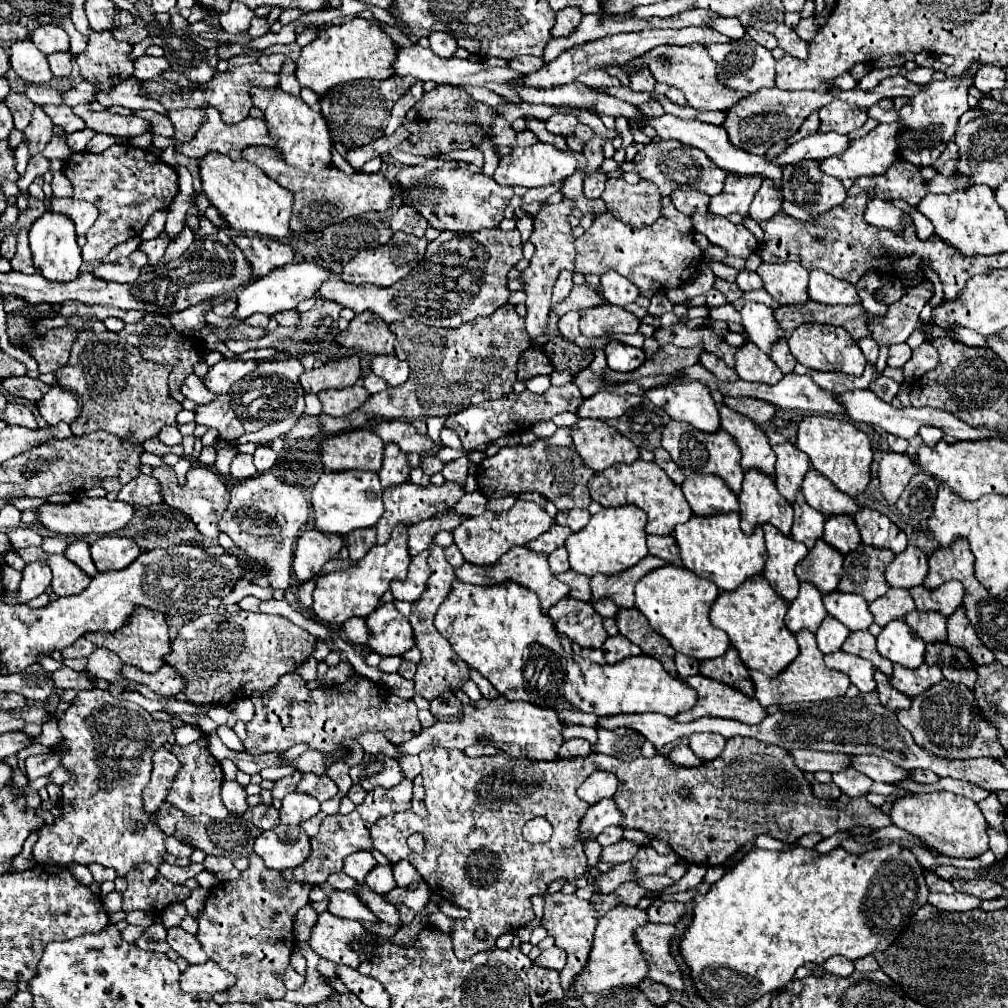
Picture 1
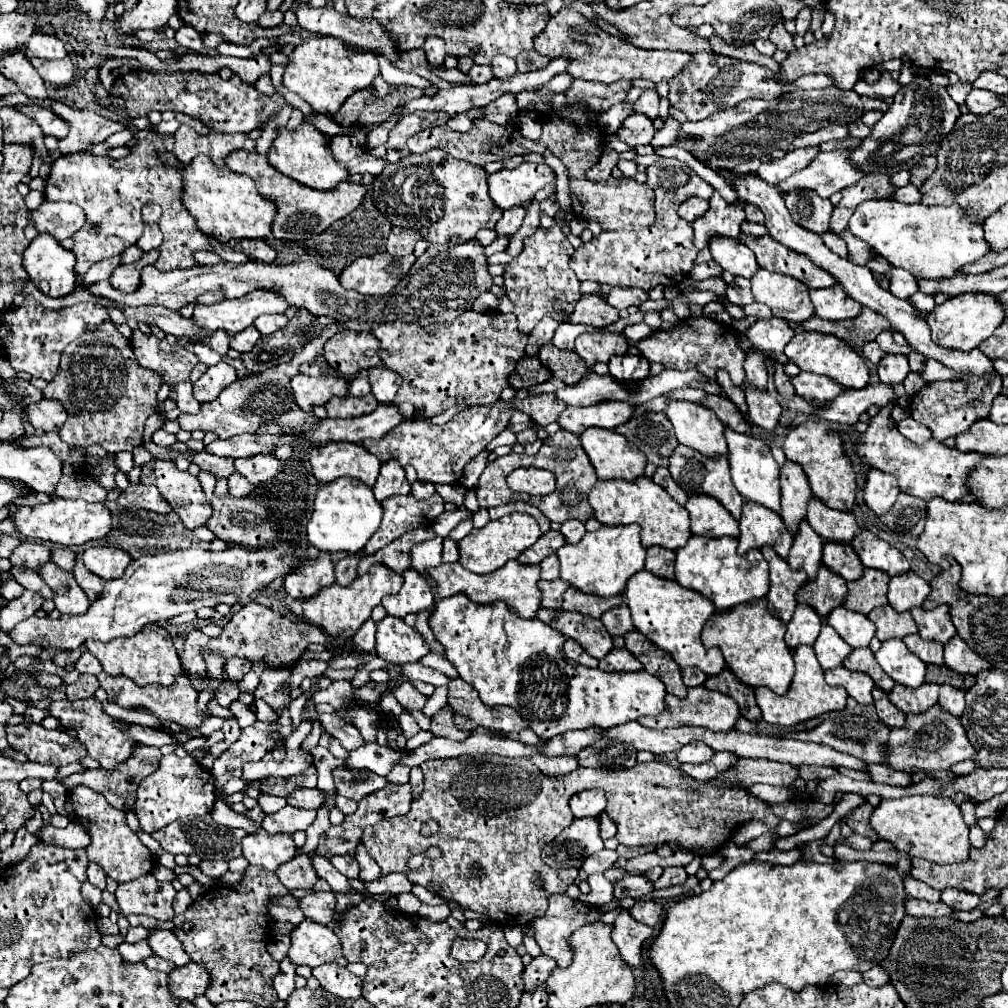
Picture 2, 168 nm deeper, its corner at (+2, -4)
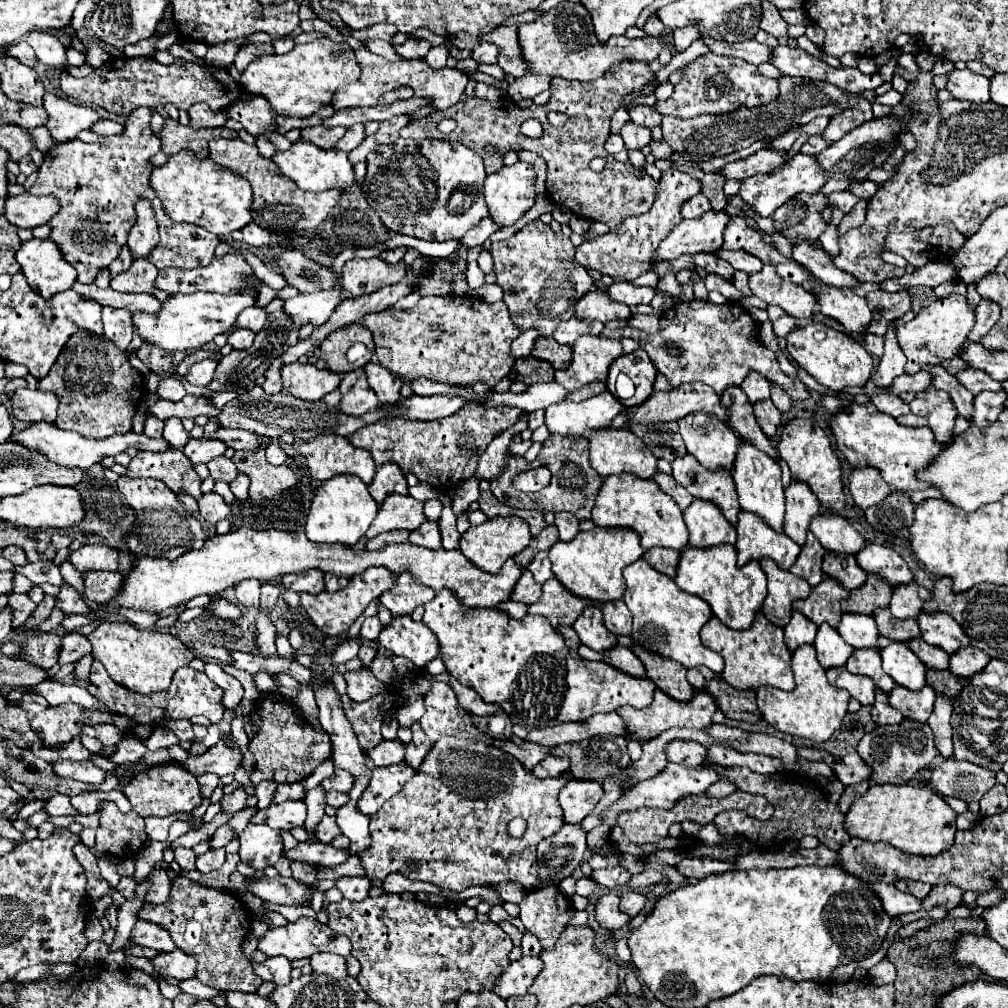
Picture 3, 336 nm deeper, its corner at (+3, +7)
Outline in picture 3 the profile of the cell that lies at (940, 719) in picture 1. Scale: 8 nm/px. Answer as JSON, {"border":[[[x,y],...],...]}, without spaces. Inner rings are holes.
{"border":[[[903,720],[899,726],[877,726],[865,734],[857,746],[857,754],[873,768],[869,776],[875,784],[903,784],[911,780],[921,768],[925,768],[939,752],[933,744],[933,732],[927,724]]]}

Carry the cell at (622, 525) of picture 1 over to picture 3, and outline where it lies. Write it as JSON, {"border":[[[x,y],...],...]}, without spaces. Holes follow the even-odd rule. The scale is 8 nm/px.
{"border":[[[595,528],[591,532],[579,532],[571,542],[557,542],[549,550],[551,570],[557,580],[561,580],[563,588],[567,588],[577,598],[587,598],[593,602],[615,602],[623,598],[625,580],[623,568],[643,556],[643,548],[639,544],[639,536],[633,530],[609,530]]]}

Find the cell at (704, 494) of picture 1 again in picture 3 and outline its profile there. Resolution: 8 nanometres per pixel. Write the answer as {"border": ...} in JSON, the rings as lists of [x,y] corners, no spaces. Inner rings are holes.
{"border":[[[693,500],[693,504],[683,512],[689,530],[689,546],[711,548],[719,544],[735,546],[735,528],[725,520],[723,512],[705,500]]]}

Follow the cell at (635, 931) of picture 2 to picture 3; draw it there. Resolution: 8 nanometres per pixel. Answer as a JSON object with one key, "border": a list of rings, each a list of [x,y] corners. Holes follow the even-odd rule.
{"border":[[[615,892],[603,894],[595,900],[595,920],[607,930],[623,928],[629,922],[629,916],[619,912],[619,896]]]}

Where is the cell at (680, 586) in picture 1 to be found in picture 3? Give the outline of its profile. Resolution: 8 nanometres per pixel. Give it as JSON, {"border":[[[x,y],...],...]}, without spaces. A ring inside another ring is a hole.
{"border":[[[643,558],[629,564],[623,570],[623,576],[627,582],[627,590],[625,590],[623,600],[633,616],[631,640],[635,644],[645,648],[647,652],[677,660],[685,668],[705,666],[705,668],[713,670],[715,674],[723,672],[721,656],[717,652],[705,648],[699,640],[701,628],[713,616],[709,612],[709,604],[705,604],[705,600],[701,600],[699,596],[689,596],[681,588],[677,588],[677,584],[669,576],[651,568]]]}

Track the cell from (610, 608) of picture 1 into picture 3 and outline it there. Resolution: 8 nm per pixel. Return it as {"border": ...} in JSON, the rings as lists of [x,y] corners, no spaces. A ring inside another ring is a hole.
{"border":[[[623,600],[617,602],[607,602],[601,606],[603,616],[605,616],[605,626],[615,634],[631,634],[631,614],[629,608],[625,606]]]}

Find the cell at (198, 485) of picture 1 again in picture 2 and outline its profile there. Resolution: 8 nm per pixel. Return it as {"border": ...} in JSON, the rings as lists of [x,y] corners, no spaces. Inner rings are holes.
{"border":[[[150,461],[144,465],[144,471],[140,475],[140,483],[148,485],[156,485],[162,493],[162,497],[168,501],[168,505],[172,507],[172,511],[180,517],[180,521],[188,527],[188,529],[198,529],[198,527],[204,527],[206,525],[206,519],[210,519],[210,515],[214,513],[212,511],[212,505],[208,503],[206,495],[204,495],[204,489],[198,481],[198,477],[190,475],[188,471],[178,471],[174,461]]]}

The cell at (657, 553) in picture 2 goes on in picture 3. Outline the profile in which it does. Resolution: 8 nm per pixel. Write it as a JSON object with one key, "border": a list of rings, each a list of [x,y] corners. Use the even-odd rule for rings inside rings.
{"border":[[[653,548],[643,554],[643,558],[661,574],[667,574],[669,578],[675,578],[677,574],[677,564],[679,564],[681,552],[671,550],[671,548]]]}

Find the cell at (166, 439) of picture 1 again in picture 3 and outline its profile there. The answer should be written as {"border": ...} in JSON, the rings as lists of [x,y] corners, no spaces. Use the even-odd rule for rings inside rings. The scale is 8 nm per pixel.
{"border":[[[147,416],[145,426],[143,426],[143,434],[145,434],[145,436],[151,436],[151,438],[163,436],[163,422],[157,420],[155,416]]]}

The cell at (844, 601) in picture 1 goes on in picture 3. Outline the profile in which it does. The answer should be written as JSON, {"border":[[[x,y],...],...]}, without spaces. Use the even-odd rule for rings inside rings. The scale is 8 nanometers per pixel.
{"border":[[[843,614],[837,632],[855,650],[861,650],[861,648],[879,650],[879,642],[877,642],[879,632],[877,632],[875,620],[869,618],[869,616],[863,616],[863,614]]]}

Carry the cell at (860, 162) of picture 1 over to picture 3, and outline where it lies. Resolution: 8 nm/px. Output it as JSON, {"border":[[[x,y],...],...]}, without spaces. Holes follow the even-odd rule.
{"border":[[[795,154],[789,162],[785,162],[785,168],[779,168],[777,172],[769,172],[769,174],[757,174],[757,176],[751,176],[749,180],[743,180],[739,196],[743,198],[749,210],[765,218],[765,216],[771,216],[781,204],[785,204],[787,200],[791,200],[801,192],[815,194],[825,182],[827,182],[827,174],[821,170],[821,166],[817,166],[813,156]]]}

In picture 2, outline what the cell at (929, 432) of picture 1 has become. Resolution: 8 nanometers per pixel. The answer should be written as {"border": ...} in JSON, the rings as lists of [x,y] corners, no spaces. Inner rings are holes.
{"border":[[[906,417],[906,419],[902,419],[900,423],[898,423],[898,431],[906,437],[906,439],[910,439],[910,441],[914,441],[914,443],[924,443],[924,441],[930,441],[930,429],[926,427],[926,425],[922,425],[922,423],[918,423],[918,421],[914,421],[912,417]]]}

